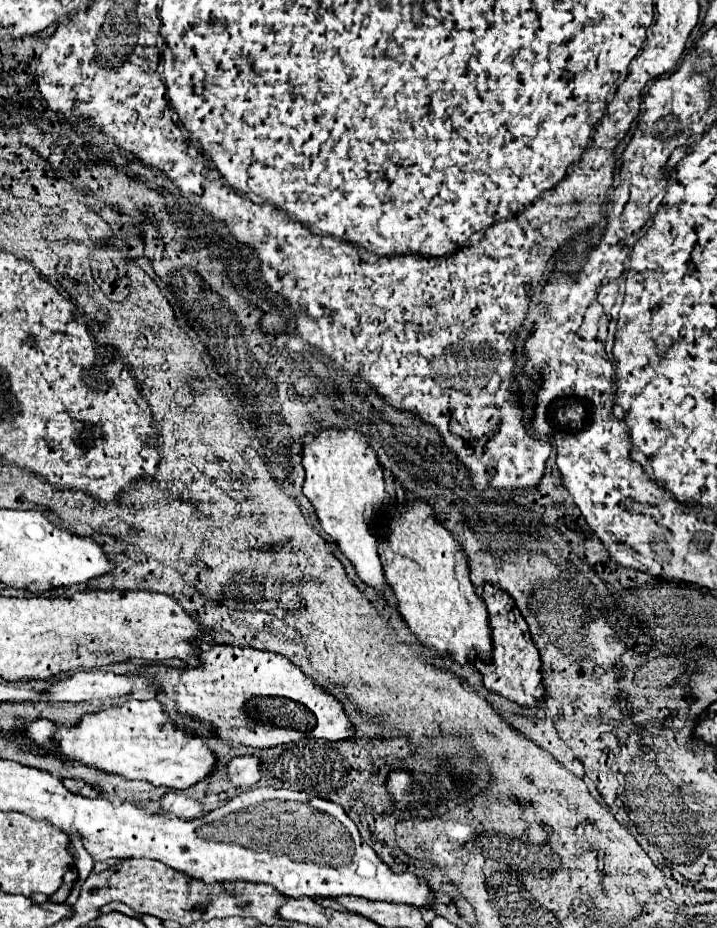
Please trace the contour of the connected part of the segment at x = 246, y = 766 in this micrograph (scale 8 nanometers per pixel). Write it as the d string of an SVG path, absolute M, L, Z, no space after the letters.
M256 755L232 759L228 763L228 777L238 787L252 787L262 777L262 759Z

